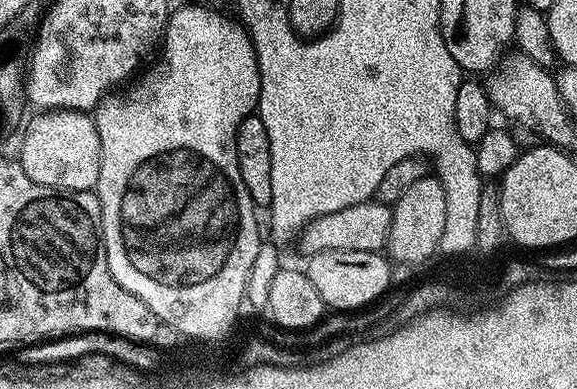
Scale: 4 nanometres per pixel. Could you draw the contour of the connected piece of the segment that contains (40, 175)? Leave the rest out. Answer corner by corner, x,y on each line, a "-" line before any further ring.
45,109
31,119
24,124
25,136
21,139
19,162
23,173
27,173
31,181
56,191
93,191
99,181
99,133
92,114

